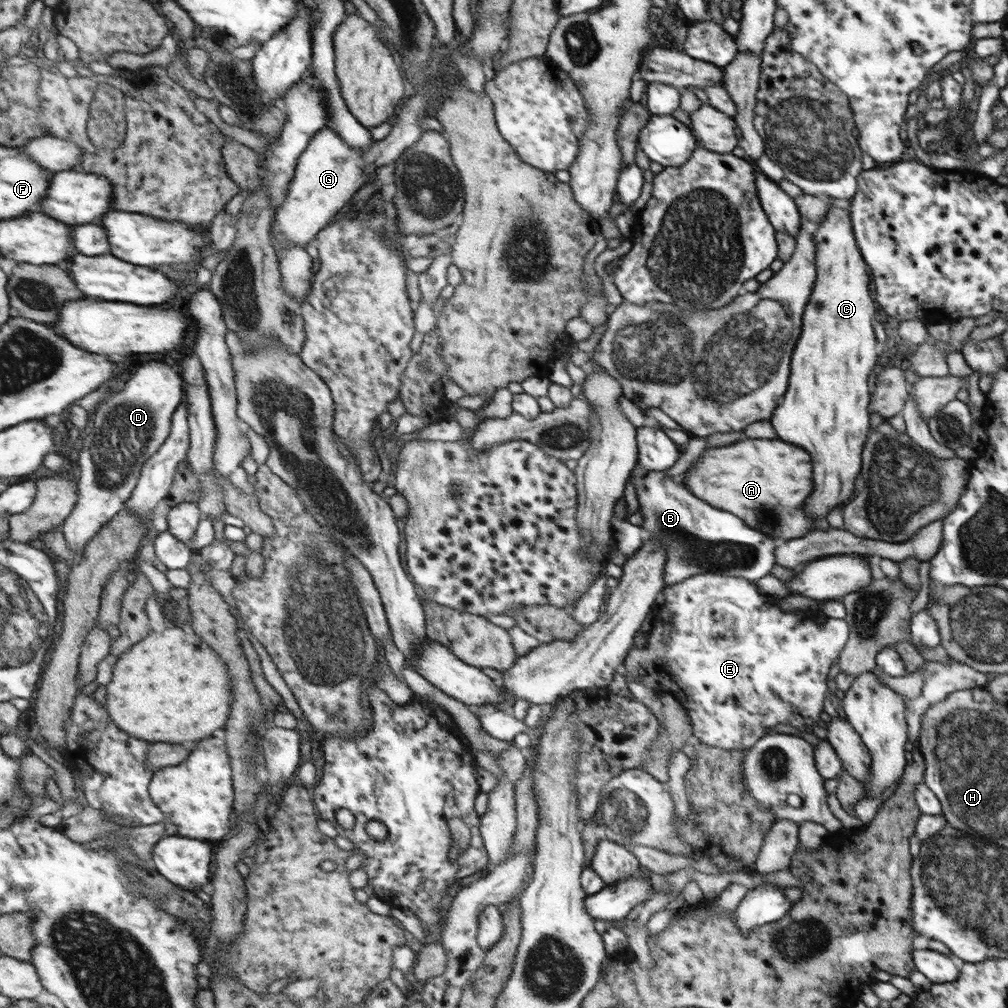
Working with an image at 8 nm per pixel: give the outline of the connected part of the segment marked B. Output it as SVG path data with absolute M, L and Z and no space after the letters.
M636 468L631 483L637 490L638 511L644 516L640 526L649 536L647 540L654 539L665 548L667 587L710 572L756 581L771 574L772 568L777 566L776 546L770 536L749 528L730 512L708 506L705 500L680 484L678 479L668 477L664 471Z

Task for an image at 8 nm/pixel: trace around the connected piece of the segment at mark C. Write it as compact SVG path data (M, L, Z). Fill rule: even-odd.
M832 205L814 232L816 239L816 287L802 316L801 339L797 351L792 352L790 364L790 386L782 397L782 404L769 421L778 438L806 448L814 456L814 492L810 494L810 504L806 512L814 522L826 518L826 514L838 506L846 504L854 490L854 478L860 472L860 456L864 442L870 432L868 424L868 404L870 390L868 378L878 360L876 336L872 330L872 316L876 312L874 302L868 292L868 272L862 254L854 242L853 224L850 224L848 210Z

